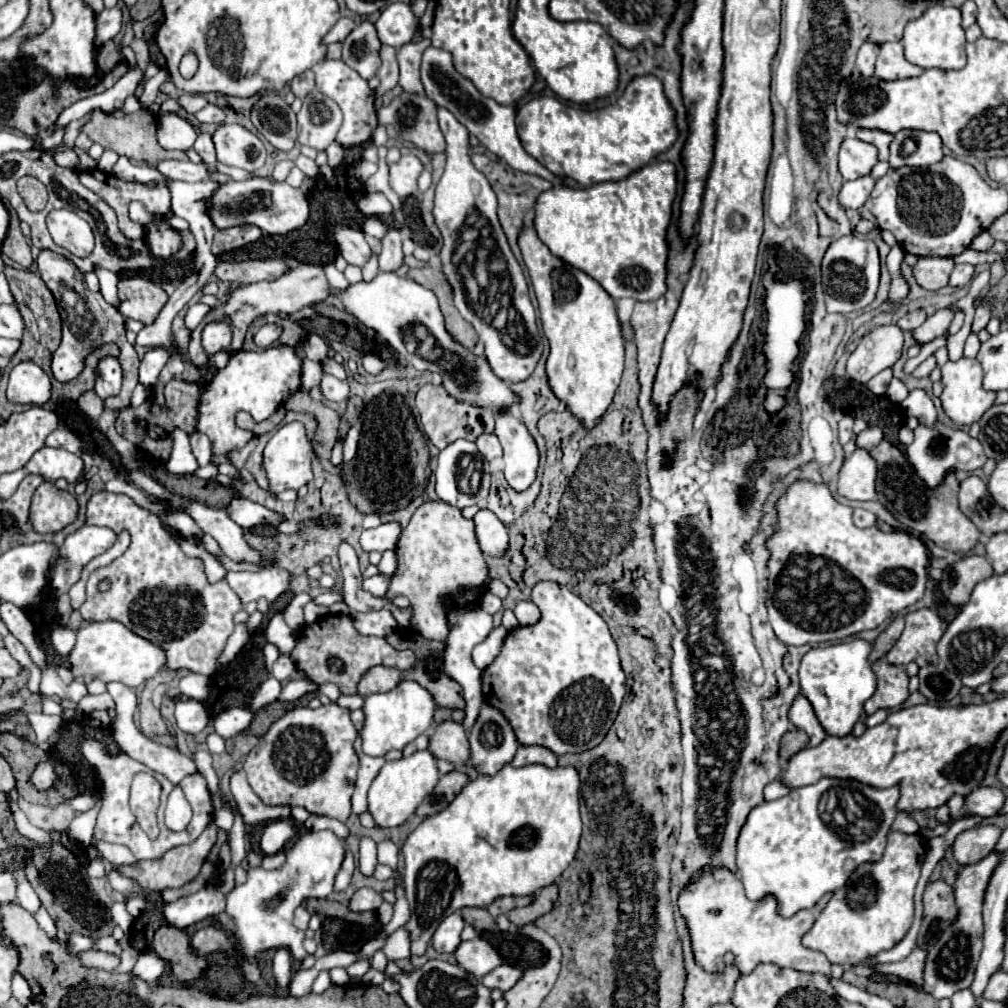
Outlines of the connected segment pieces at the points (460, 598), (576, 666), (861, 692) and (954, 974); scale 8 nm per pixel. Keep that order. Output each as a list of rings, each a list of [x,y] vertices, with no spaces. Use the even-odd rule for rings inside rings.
[[[425,501],[403,529],[397,541],[397,571],[391,577],[385,597],[393,599],[405,595],[411,603],[411,627],[425,639],[443,641],[449,633],[445,619],[447,607],[443,605],[445,595],[457,595],[457,607],[475,607],[481,603],[481,583],[485,583],[487,565],[477,543],[473,519],[465,519],[461,511],[449,507],[443,501]]]
[[[537,583],[531,601],[539,607],[541,619],[535,625],[509,631],[501,653],[483,671],[485,699],[503,711],[521,745],[543,745],[555,755],[583,753],[603,741],[625,697],[625,673],[621,669],[615,639],[603,617],[559,583]]]
[[[853,639],[849,643],[813,647],[805,653],[799,667],[801,693],[811,701],[819,723],[827,735],[845,737],[853,731],[853,725],[863,713],[863,703],[875,693],[875,675],[869,665],[871,645],[863,639]]]
[[[991,853],[985,859],[981,859],[979,863],[967,865],[957,875],[955,901],[957,901],[959,917],[947,931],[943,931],[939,943],[927,949],[927,961],[925,961],[925,973],[923,973],[925,991],[931,993],[937,1001],[951,997],[953,993],[961,989],[969,989],[973,983],[973,975],[975,975],[975,967],[977,967],[977,959],[979,959],[981,943],[983,943],[981,939],[981,931],[983,931],[981,903],[985,897],[985,887],[989,883],[989,871],[993,871],[993,863],[997,863],[997,855],[999,853]]]

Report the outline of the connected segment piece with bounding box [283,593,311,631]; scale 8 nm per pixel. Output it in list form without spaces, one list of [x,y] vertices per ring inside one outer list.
[[[299,593],[297,597],[293,597],[293,601],[289,603],[289,607],[285,609],[285,621],[291,629],[299,631],[303,627],[303,607],[311,601],[309,593]]]

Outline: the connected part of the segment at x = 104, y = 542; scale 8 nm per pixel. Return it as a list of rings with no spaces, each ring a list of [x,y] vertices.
[[[85,525],[71,533],[59,549],[59,561],[51,579],[55,595],[63,595],[79,579],[81,569],[97,555],[105,553],[117,541],[117,533],[107,527]]]

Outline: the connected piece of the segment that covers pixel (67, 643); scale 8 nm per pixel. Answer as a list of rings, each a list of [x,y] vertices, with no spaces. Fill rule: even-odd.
[[[59,625],[52,630],[50,639],[52,646],[58,653],[61,653],[62,656],[68,656],[69,651],[73,649],[73,643],[75,643],[75,631]]]

